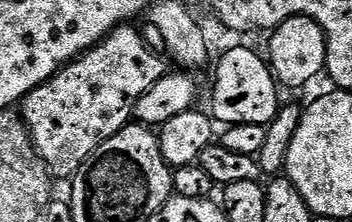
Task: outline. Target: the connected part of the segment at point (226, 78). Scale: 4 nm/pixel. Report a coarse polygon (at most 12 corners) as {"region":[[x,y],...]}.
{"region":[[229,48],[213,76],[218,125],[277,117],[266,57]]}

